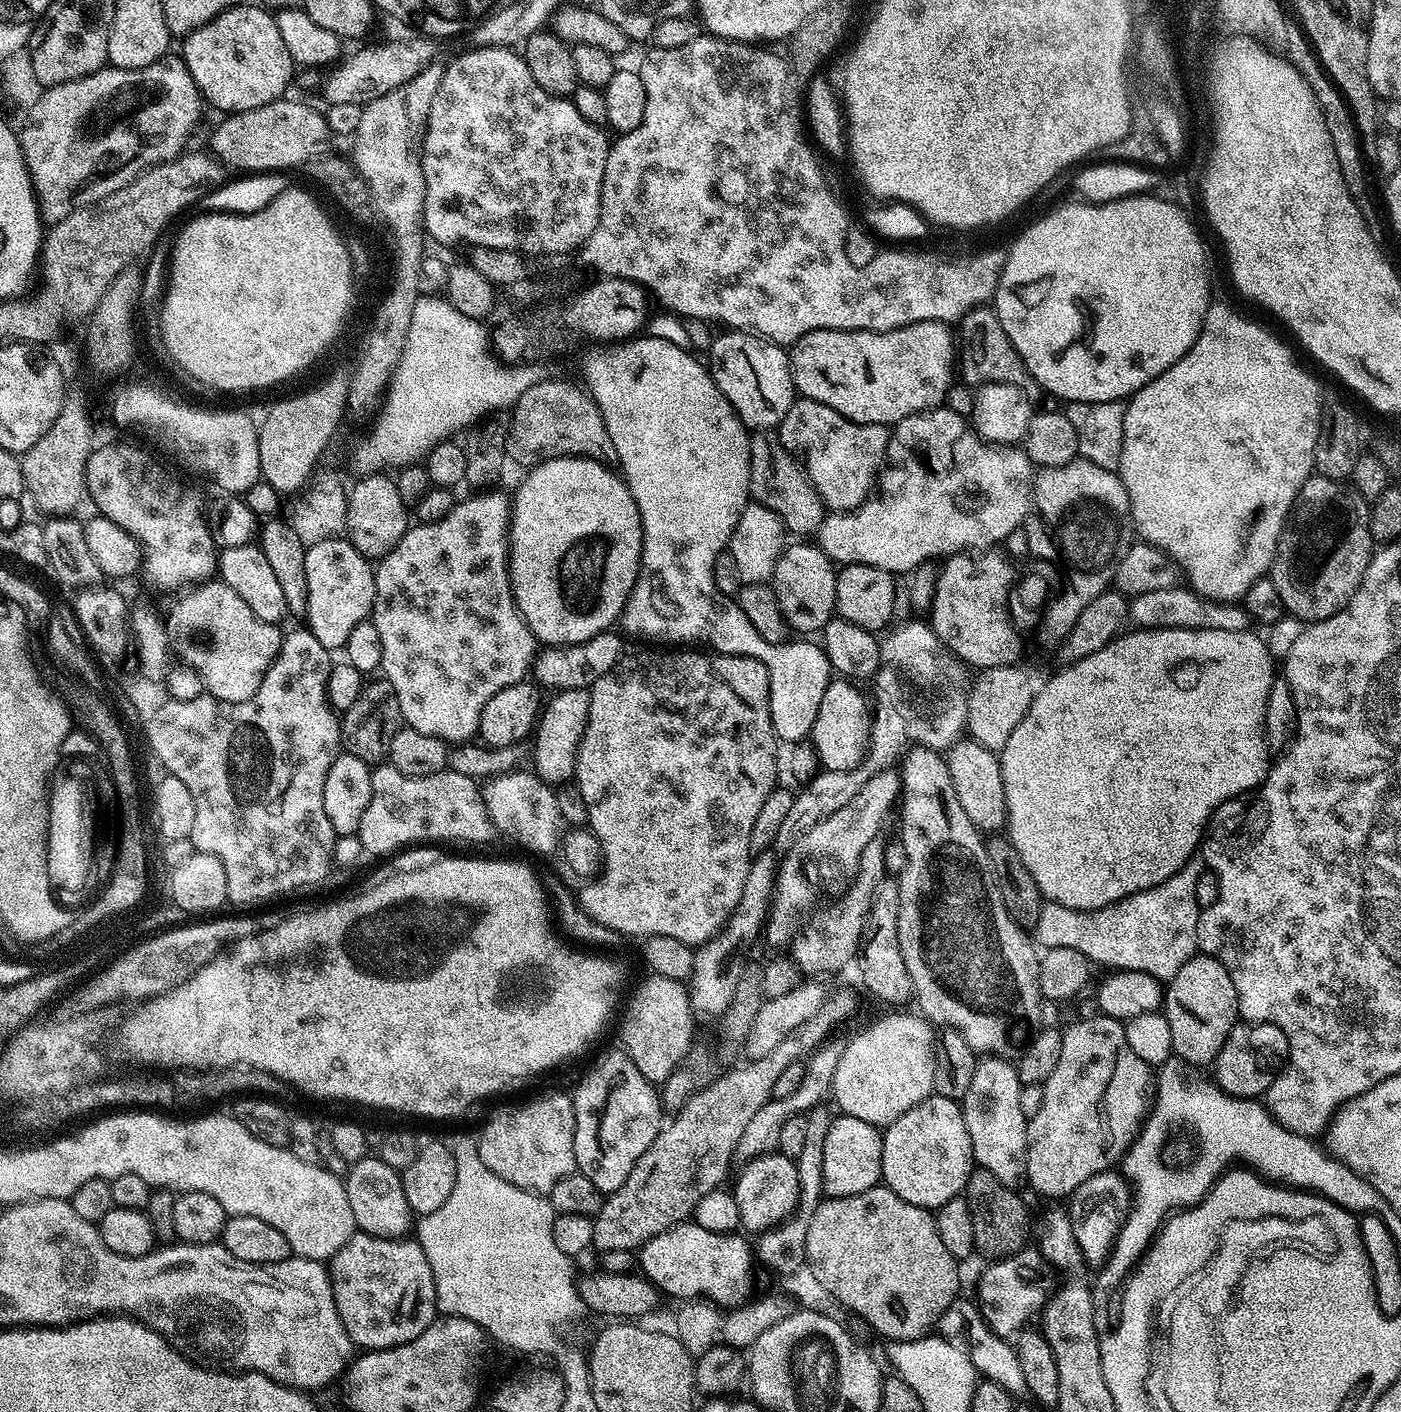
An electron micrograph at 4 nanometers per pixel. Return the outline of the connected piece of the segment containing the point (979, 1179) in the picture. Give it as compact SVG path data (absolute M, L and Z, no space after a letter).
M977 1167L964 1187L963 1197L970 1206L970 1218L974 1218L974 1242L976 1252L985 1256L985 1261L995 1262L1025 1251L1028 1240L1028 1208L1024 1205L1021 1193L1007 1188L990 1170Z

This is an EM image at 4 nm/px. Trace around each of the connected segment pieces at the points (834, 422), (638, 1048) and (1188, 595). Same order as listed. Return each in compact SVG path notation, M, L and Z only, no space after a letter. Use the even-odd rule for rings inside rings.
M797 398L790 410L786 410L778 426L778 435L784 449L802 462L825 509L850 512L869 499L888 455L890 432L883 424L859 424L822 402Z
M655 974L647 978L649 980L637 986L636 993L624 1008L624 1017L620 1020L620 1040L624 1043L621 1044L623 1051L627 1052L634 1066L638 1066L642 1078L660 1086L685 1063L689 1055L694 1013L685 981Z
M1173 586L1166 590L1150 590L1150 594L1138 594L1131 597L1130 603L1127 605L1127 619L1133 620L1136 623L1133 625L1140 630L1177 628L1178 630L1238 630L1239 632L1246 632L1250 628L1250 617L1239 603L1205 600L1204 597L1197 595L1187 586Z

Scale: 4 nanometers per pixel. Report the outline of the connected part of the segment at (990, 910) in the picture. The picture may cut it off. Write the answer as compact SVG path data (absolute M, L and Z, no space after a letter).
M911 745L902 756L898 771L901 778L900 798L900 835L898 841L905 850L905 868L898 873L898 946L902 950L902 962L906 962L906 970L910 973L914 1004L917 1004L919 1015L933 1025L944 1030L957 1032L966 1040L972 1051L984 1058L999 1058L1009 1062L1015 1061L1024 1052L1024 1048L1036 1036L1042 1027L1040 1021L1040 1004L1042 997L1038 986L1038 966L1041 953L1034 943L1033 937L1025 929L1010 918L1006 906L1002 902L1002 894L996 885L996 875L992 873L992 863L988 857L988 846L980 829L970 822L966 810L962 810L962 802L958 802L958 794L954 794L954 782L950 779L948 761L935 749L924 745Z

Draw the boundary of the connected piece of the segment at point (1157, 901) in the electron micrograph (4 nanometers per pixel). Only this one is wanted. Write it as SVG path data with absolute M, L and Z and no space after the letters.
M1197 854L1185 862L1184 865L1166 882L1154 886L1150 890L1142 890L1133 896L1127 896L1117 904L1107 904L1104 908L1096 908L1093 912L1083 912L1067 908L1061 904L1051 902L1041 903L1038 918L1034 923L1034 940L1041 949L1073 948L1082 954L1093 965L1106 964L1110 970L1126 972L1145 972L1155 980L1167 982L1186 966L1190 957L1197 955L1198 949L1198 918L1202 909L1194 898L1194 890L1198 887L1198 878L1206 871L1203 855Z

